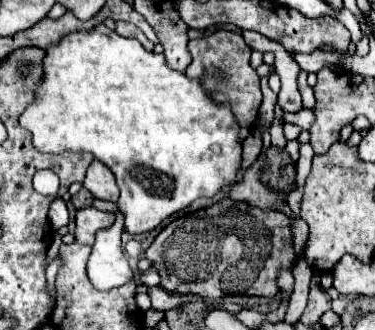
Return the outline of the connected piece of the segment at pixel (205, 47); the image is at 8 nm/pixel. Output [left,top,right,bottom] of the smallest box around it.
[185,31,261,139]

